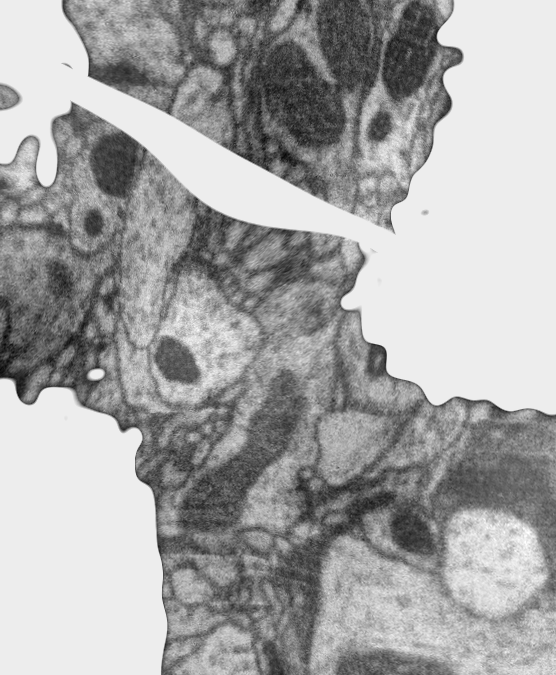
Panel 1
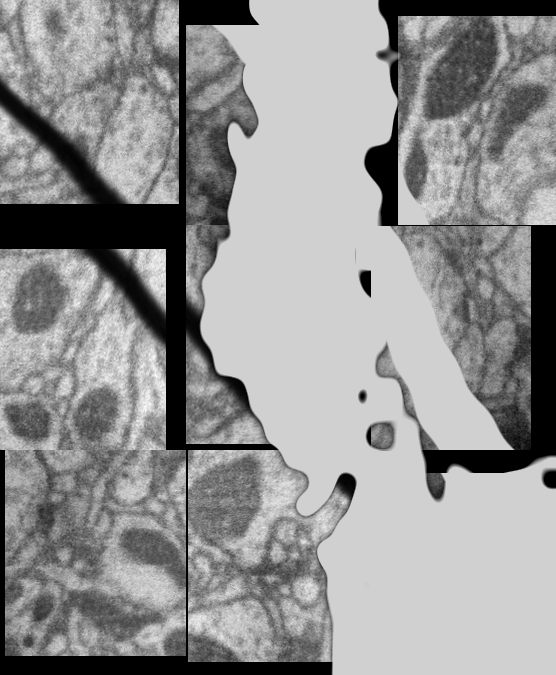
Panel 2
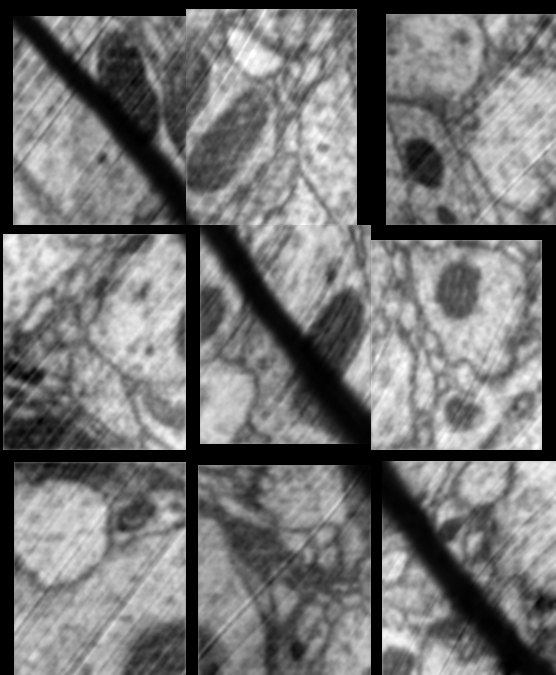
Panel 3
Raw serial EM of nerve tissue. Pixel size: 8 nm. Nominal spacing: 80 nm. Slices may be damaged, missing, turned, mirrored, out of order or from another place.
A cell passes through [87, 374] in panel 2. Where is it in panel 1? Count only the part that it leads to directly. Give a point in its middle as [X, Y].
[104, 399]

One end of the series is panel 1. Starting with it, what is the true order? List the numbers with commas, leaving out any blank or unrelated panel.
1, 3, 2

